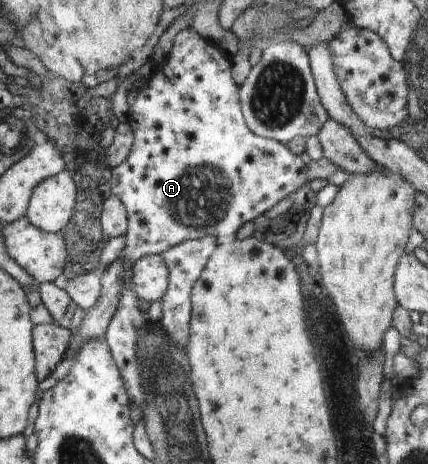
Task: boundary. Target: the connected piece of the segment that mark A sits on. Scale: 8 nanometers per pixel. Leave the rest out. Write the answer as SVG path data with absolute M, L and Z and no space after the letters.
M192 25L188 26L187 28L180 30L173 41L172 48L170 49L169 53L166 55L164 58L164 61L160 65L156 65L152 69L152 73L147 77L148 79L148 87L145 88L140 88L137 92L138 94L136 95L136 99L134 99L134 103L132 103L132 106L130 107L129 111L131 112L131 118L132 122L129 123L131 125L132 131L133 131L133 144L132 144L132 149L130 149L130 153L128 154L128 157L120 164L117 165L117 167L113 167L111 169L111 178L109 179L109 185L110 185L110 194L114 194L116 197L121 198L121 201L125 204L125 209L128 211L128 231L125 233L125 244L123 247L123 250L121 251L121 257L123 258L123 265L125 266L125 270L122 276L122 285L121 285L121 292L120 292L120 297L117 303L117 306L115 307L114 313L112 314L110 323L108 324L108 327L106 328L106 331L104 333L104 341L107 343L109 346L109 350L113 354L114 361L117 362L118 369L121 372L121 378L125 382L125 390L126 393L129 394L129 398L134 402L134 405L136 407L139 407L140 411L143 413L143 423L144 421L144 413L147 411L147 389L145 388L145 385L143 384L143 371L141 369L141 361L139 360L139 355L138 355L138 341L139 341L139 328L142 328L146 323L146 318L147 315L144 314L140 310L140 298L137 296L137 293L135 292L135 287L133 286L133 265L135 262L141 259L141 257L144 256L150 256L153 254L156 255L161 255L161 253L164 253L167 249L170 249L170 247L174 247L175 245L181 244L182 242L187 242L188 240L199 240L202 239L203 237L206 236L216 236L217 239L226 237L227 235L232 235L232 233L235 233L244 225L244 223L248 223L248 221L252 221L255 217L258 217L259 215L262 215L263 213L266 213L269 211L270 208L278 201L280 201L282 198L286 197L287 195L292 195L294 191L296 191L299 187L302 187L308 179L308 174L306 173L306 165L302 162L302 159L300 156L297 156L296 154L293 154L287 147L284 145L282 142L276 141L276 140L271 140L271 139L266 139L263 137L258 137L257 134L253 132L249 128L249 126L246 125L245 122L245 116L243 113L243 109L241 108L240 105L240 98L239 98L239 88L240 88L240 83L239 80L235 79L232 77L232 61L230 59L224 59L224 53L222 53L222 49L218 47L218 43L215 42L214 40L211 40L210 38L203 38L201 34L199 34L193 27Z

